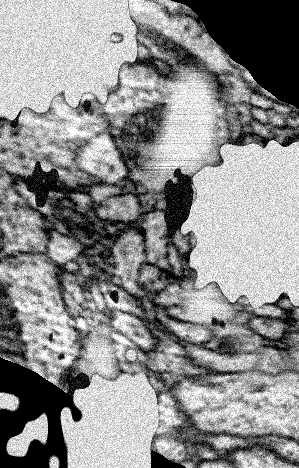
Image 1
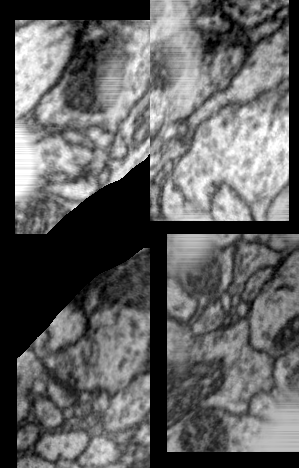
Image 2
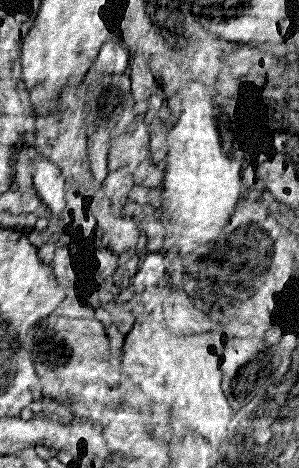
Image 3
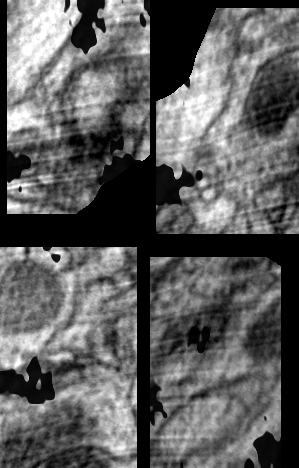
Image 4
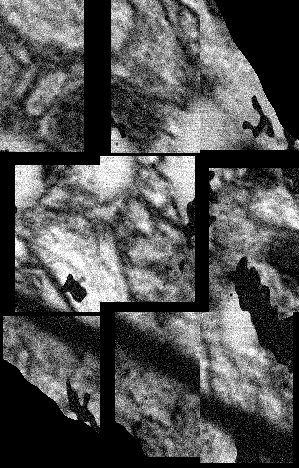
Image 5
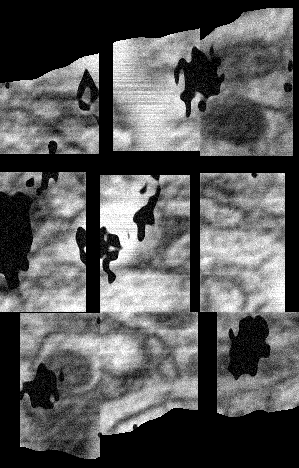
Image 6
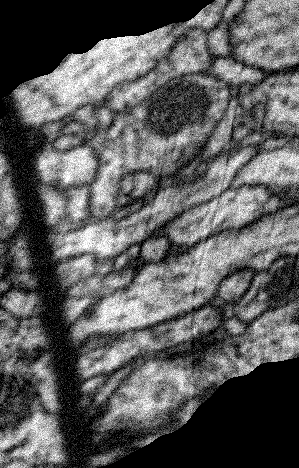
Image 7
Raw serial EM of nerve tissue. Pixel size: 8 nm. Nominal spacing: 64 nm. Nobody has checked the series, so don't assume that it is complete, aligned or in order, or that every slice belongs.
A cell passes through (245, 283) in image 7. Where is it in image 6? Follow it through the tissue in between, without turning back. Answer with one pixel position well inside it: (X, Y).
(226, 298)

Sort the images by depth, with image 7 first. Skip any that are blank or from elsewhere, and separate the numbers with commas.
7, 4, 5, 6, 2, 3, 1

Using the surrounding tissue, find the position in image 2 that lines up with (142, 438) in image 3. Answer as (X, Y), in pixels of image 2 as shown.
(284, 59)

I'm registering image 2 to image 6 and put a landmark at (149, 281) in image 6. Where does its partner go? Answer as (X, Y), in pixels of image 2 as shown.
(36, 30)

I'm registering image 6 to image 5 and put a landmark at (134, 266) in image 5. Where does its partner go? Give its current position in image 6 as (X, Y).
(152, 259)

